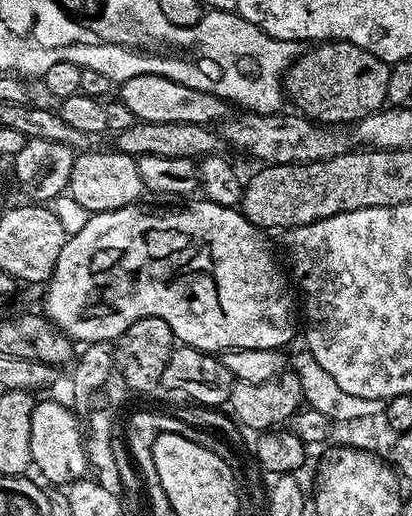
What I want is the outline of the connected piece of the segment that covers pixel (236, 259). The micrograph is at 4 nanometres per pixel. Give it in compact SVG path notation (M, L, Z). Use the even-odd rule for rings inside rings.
M140 201L137 203L130 203L125 205L121 209L113 209L112 211L97 211L86 216L87 220L83 223L83 228L79 232L72 234L65 246L61 249L61 257L57 257L57 265L55 271L51 274L50 279L45 284L45 290L47 290L47 296L43 299L43 308L41 308L42 314L45 316L48 323L57 331L62 331L63 334L68 335L76 344L86 345L89 343L111 343L118 340L121 335L125 333L127 329L134 322L137 322L139 318L161 318L165 321L166 325L169 325L169 329L172 330L174 338L178 340L180 344L195 347L198 351L209 351L212 353L222 353L225 351L236 351L237 349L273 349L278 347L280 349L286 348L286 343L290 341L294 335L297 335L297 327L295 331L295 303L291 300L291 291L293 292L292 284L289 282L288 276L281 268L275 264L275 259L271 256L271 251L267 248L267 243L263 240L265 237L264 232L259 230L253 224L250 223L244 216L241 210L234 207L222 207L216 203L209 203L206 201L198 201L199 203L191 203L188 207L150 207L146 201Z

